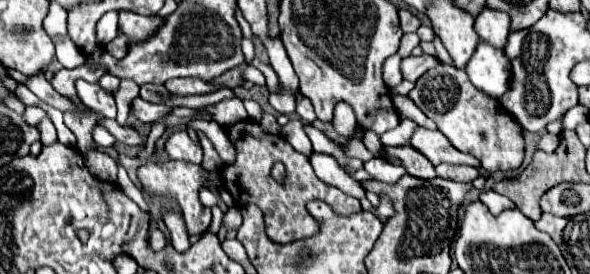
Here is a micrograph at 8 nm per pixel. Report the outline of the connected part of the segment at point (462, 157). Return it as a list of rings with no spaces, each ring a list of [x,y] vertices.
[[[418,127],[410,139],[410,145],[418,149],[422,155],[430,159],[432,165],[438,163],[452,163],[452,165],[472,165],[478,167],[478,159],[470,157],[450,145],[450,141],[440,131],[430,131]]]

